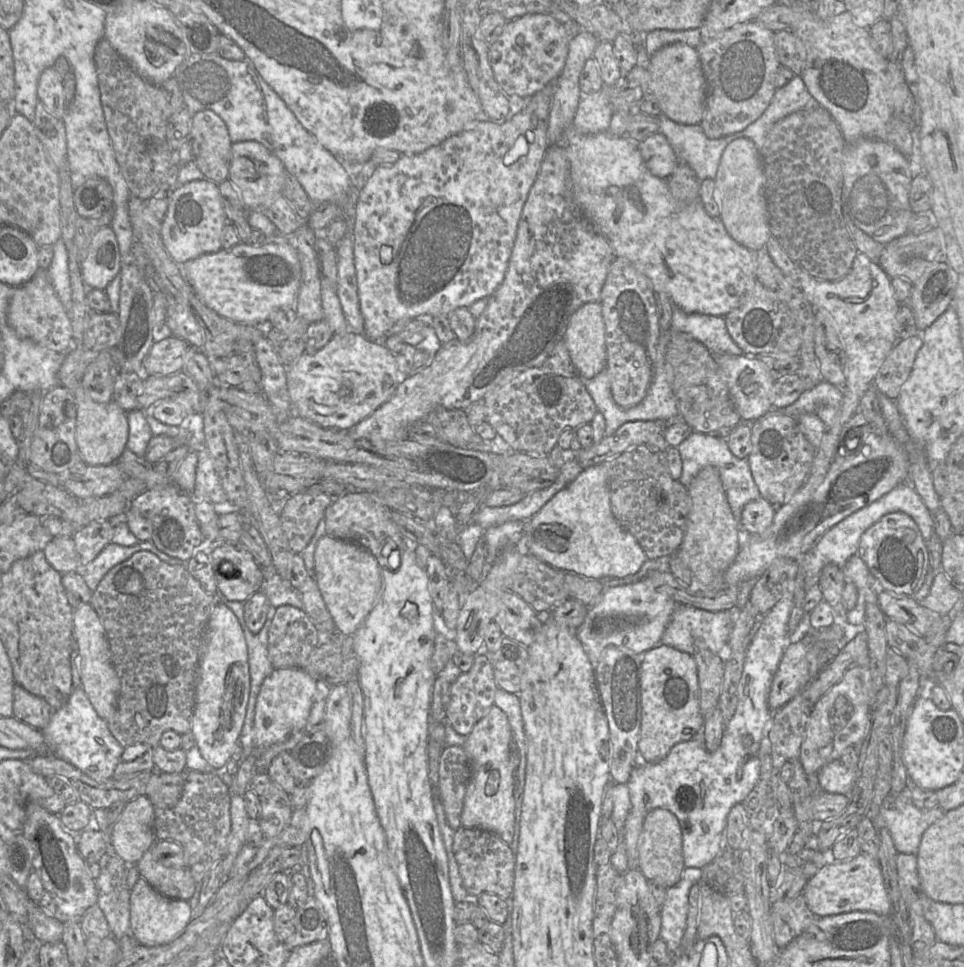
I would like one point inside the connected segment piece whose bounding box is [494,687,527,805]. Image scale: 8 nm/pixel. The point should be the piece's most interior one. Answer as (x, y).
(509, 703)

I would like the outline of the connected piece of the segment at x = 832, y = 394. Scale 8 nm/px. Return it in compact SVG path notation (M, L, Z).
M823 380L812 389L805 390L793 404L777 410L795 418L803 413L812 413L829 427L840 411L842 400L842 389Z

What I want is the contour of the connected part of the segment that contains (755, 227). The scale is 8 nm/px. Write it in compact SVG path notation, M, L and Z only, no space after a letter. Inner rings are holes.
M738 138L726 146L714 181L720 204L719 218L731 238L751 251L765 247L771 233L764 194L764 173L759 150L750 139Z

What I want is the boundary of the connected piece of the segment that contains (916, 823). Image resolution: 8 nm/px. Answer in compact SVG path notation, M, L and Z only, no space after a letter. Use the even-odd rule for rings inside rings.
M905 788L895 797L888 794L878 817L872 822L876 829L887 828L898 853L916 855L924 831L944 814L940 807L918 809Z

